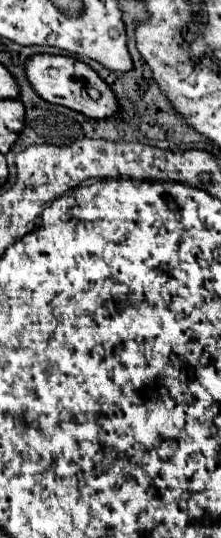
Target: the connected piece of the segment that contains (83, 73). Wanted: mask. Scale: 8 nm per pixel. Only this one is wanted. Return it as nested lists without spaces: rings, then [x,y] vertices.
[[[50,53],[32,55],[24,63],[24,71],[28,81],[32,83],[32,89],[48,103],[64,105],[94,119],[112,117],[112,113],[116,113],[116,97],[112,97],[112,89],[88,65],[74,57]]]

